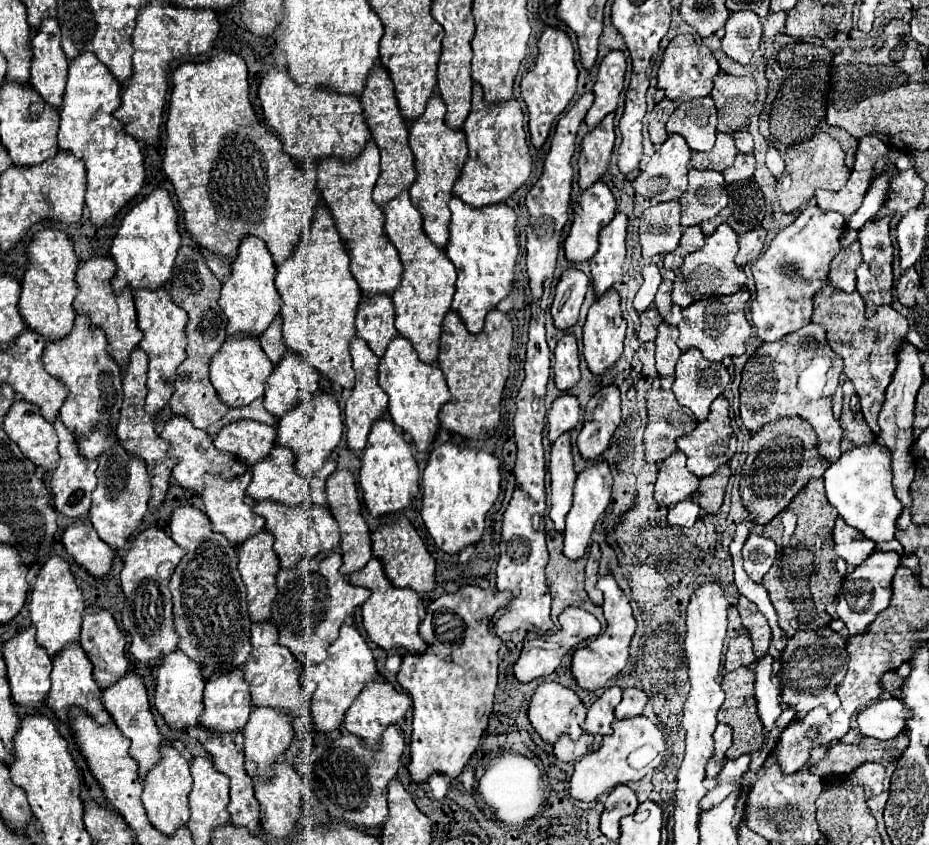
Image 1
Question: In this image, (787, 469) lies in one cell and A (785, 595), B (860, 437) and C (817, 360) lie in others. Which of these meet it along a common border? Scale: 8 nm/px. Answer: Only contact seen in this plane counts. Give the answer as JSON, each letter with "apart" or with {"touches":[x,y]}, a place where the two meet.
{"A":{"touches":[792,499]},"B":"apart","C":{"touches":[809,423]}}

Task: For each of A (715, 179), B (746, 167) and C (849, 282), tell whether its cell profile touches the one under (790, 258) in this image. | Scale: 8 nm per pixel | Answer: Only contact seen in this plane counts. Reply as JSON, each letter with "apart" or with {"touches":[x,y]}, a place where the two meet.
{"A":"apart","B":"apart","C":{"touches":[830,269]}}

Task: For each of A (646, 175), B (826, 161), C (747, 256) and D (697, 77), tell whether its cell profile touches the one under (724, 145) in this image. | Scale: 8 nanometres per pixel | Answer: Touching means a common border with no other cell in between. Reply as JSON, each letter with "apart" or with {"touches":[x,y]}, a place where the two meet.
{"A":{"touches":[690,159]},"B":"apart","C":"apart","D":"apart"}

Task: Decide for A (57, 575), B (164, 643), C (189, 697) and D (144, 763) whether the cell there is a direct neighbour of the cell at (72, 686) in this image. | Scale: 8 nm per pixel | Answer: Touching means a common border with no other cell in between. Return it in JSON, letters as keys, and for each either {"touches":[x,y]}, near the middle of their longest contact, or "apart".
{"A":{"touches":[64,645]},"B":"apart","C":"apart","D":{"touches":[104,705]}}

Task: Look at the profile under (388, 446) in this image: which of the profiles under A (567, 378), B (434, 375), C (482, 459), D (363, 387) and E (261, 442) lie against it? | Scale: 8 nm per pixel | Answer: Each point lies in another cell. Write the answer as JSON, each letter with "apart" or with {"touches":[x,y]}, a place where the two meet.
{"A":"apart","B":{"touches":[391,419]},"C":{"touches":[419,484]},"D":{"touches":[369,431]},"E":"apart"}

